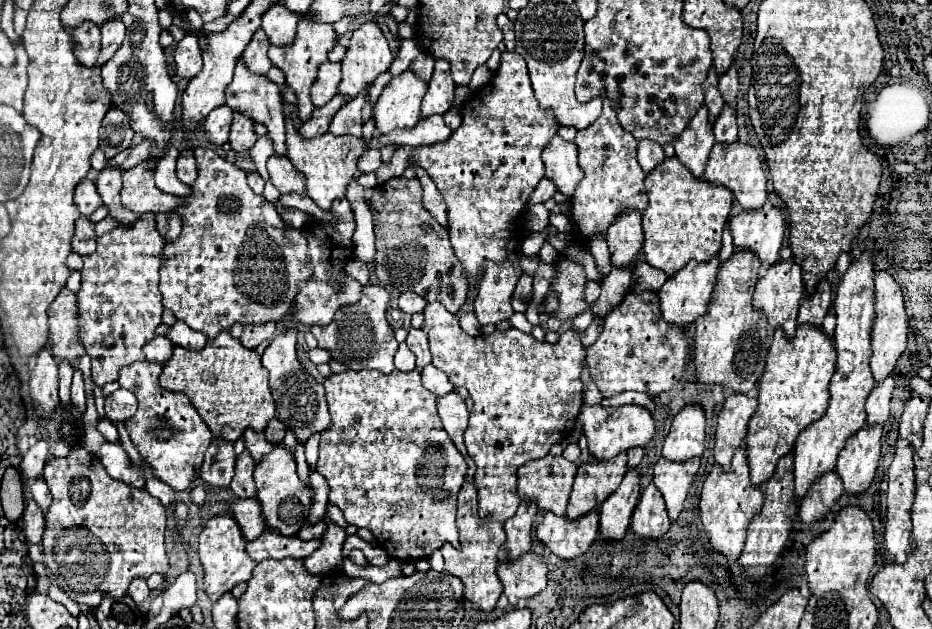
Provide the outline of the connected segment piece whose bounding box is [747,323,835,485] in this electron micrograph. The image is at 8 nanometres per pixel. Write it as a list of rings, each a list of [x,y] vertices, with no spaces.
[[[809,323],[797,325],[795,337],[791,339],[783,335],[783,329],[775,331],[765,373],[759,379],[759,407],[747,429],[747,459],[753,485],[765,483],[773,475],[777,461],[793,449],[797,435],[827,411],[833,373],[835,347],[823,327],[811,327]]]

